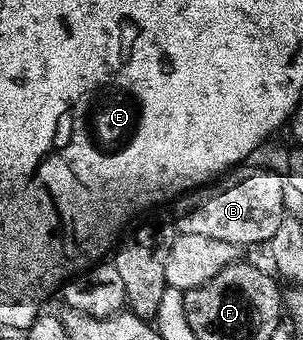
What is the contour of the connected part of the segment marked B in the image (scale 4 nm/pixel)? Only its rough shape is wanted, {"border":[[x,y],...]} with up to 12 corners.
{"border":[[242,166],[172,204],[180,234],[240,249],[287,218],[287,183]]}

